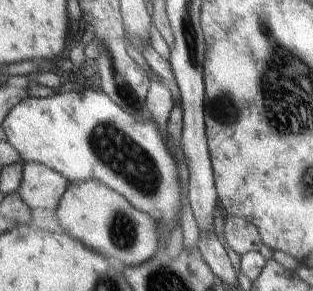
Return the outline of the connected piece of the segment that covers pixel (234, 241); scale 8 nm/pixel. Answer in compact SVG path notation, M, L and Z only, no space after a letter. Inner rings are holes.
M227 215L224 230L228 244L241 257L249 253L261 253L268 261L273 259L274 250L265 244L259 227L252 221Z

